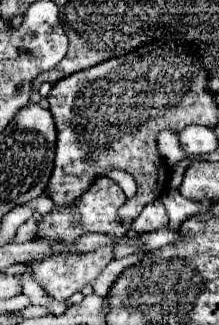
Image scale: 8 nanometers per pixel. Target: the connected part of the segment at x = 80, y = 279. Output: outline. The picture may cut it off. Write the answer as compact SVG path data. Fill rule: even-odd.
M108 244L104 248L98 248L98 250L92 250L92 252L86 252L86 254L52 254L50 258L42 258L42 260L36 260L36 262L28 262L24 264L26 270L18 276L32 276L42 288L46 288L46 294L58 302L64 302L68 300L74 292L80 292L86 284L92 284L98 274L108 266L108 262L114 260L114 244Z

